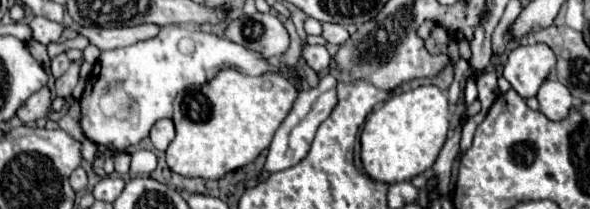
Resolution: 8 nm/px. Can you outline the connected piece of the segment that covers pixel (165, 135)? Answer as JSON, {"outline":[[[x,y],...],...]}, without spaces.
{"outline":[[[159,119],[153,129],[151,129],[151,141],[153,145],[159,149],[159,151],[165,151],[169,147],[169,143],[173,141],[175,137],[175,127],[173,127],[173,121],[171,119]]]}

